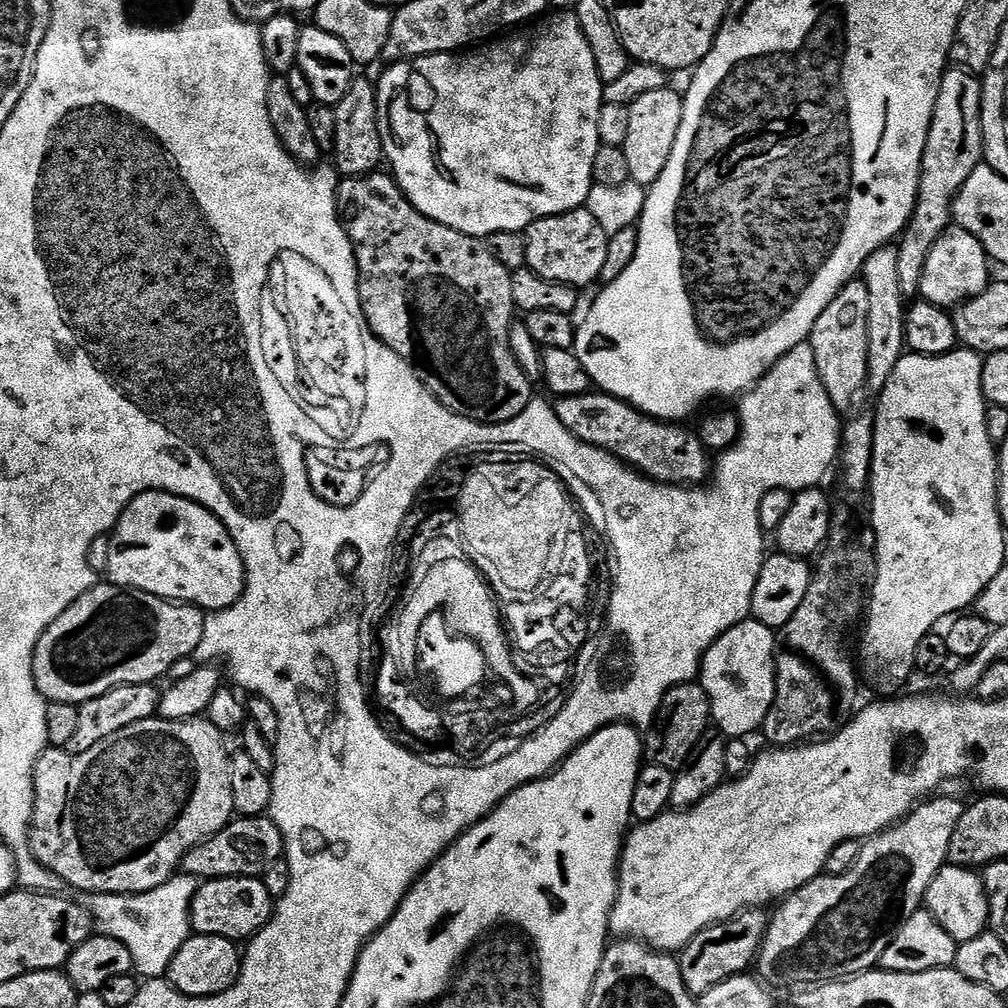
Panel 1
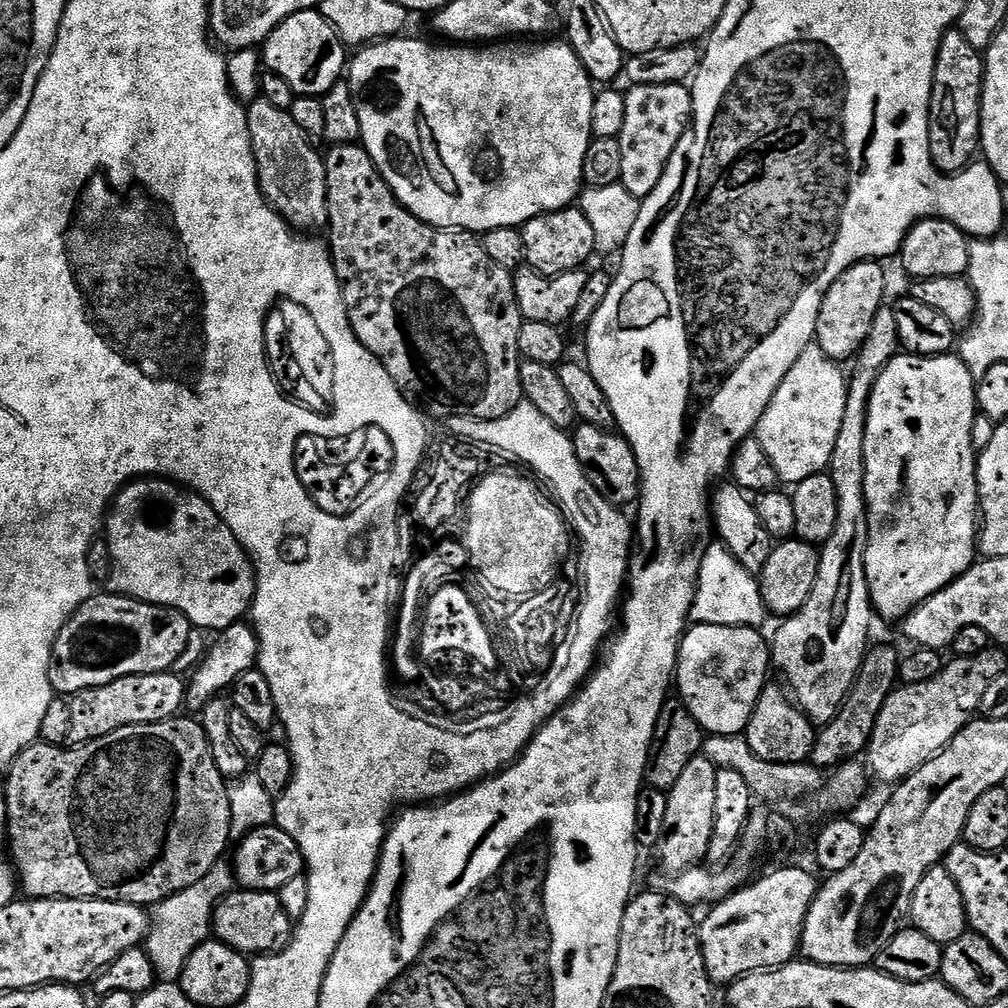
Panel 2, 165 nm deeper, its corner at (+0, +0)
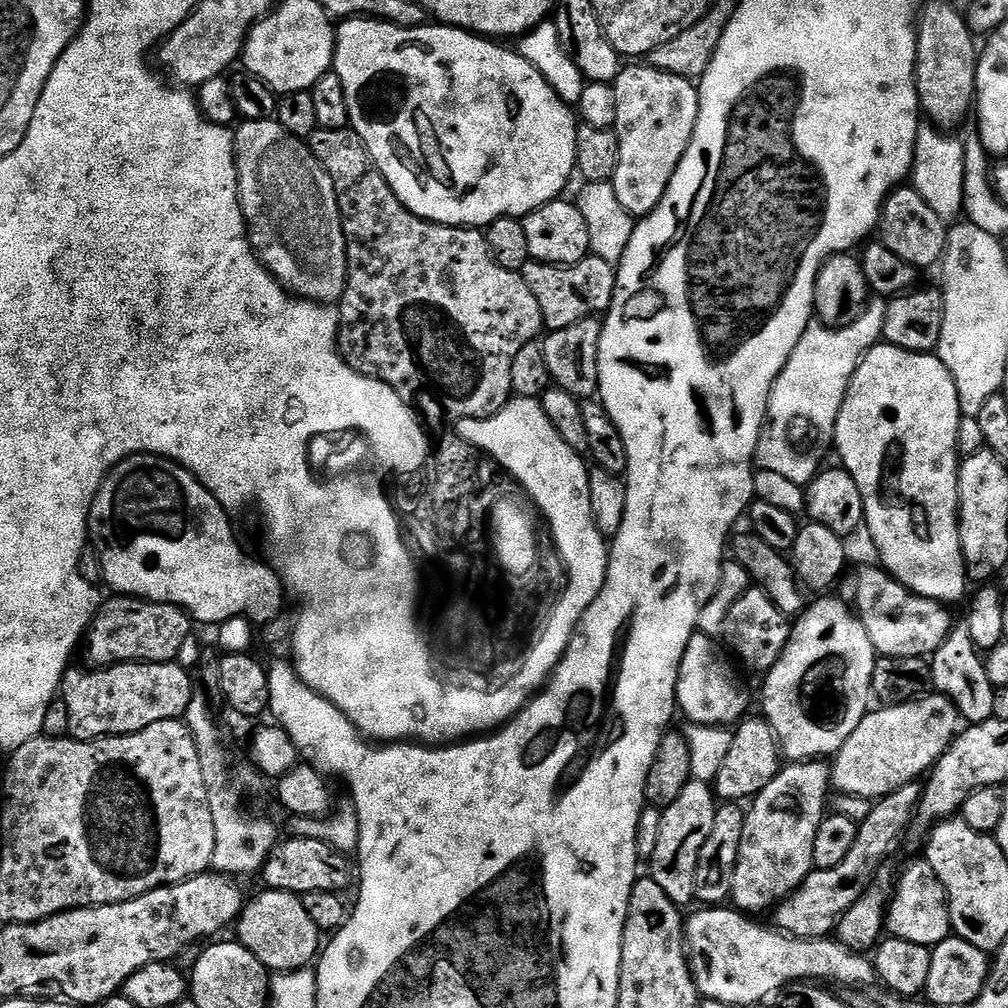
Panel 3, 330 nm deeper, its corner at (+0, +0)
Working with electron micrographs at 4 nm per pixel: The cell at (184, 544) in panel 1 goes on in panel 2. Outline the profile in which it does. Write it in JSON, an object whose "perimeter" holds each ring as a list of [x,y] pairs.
{"perimeter":[[[137,478],[125,484],[110,505],[106,516],[106,539],[112,555],[113,593],[130,596],[143,604],[177,608],[200,628],[223,630],[241,623],[249,615],[256,596],[256,570],[252,559],[222,522],[222,518],[195,492],[167,478]]]}

